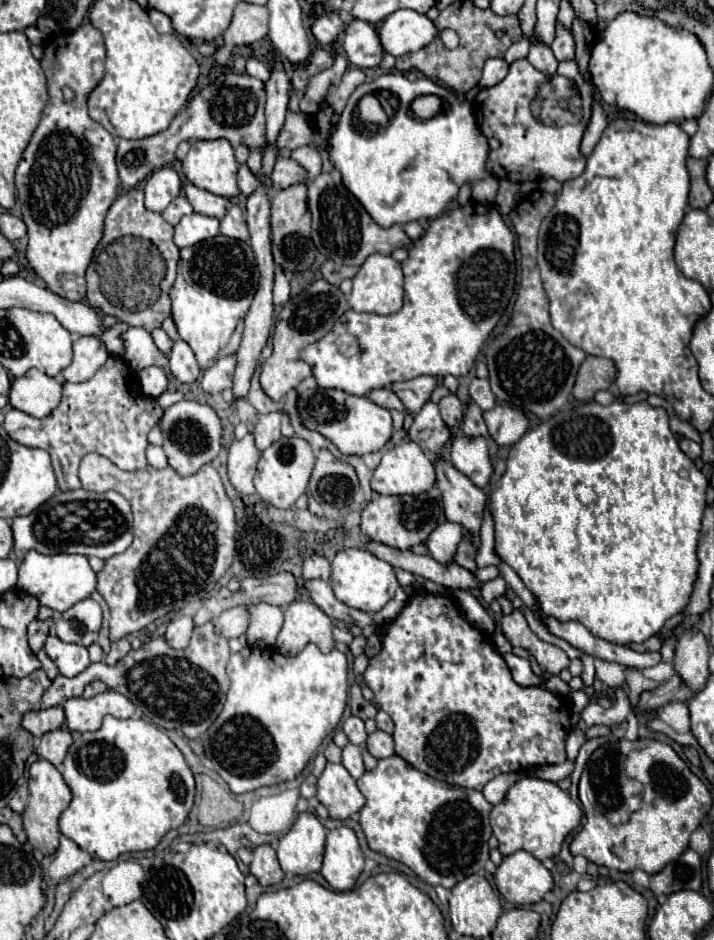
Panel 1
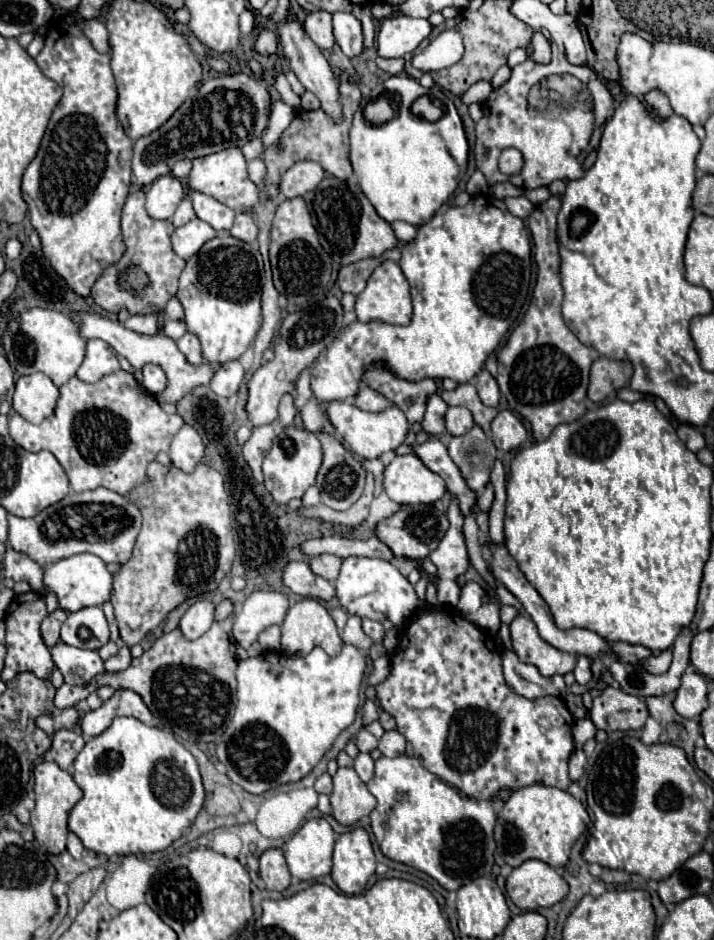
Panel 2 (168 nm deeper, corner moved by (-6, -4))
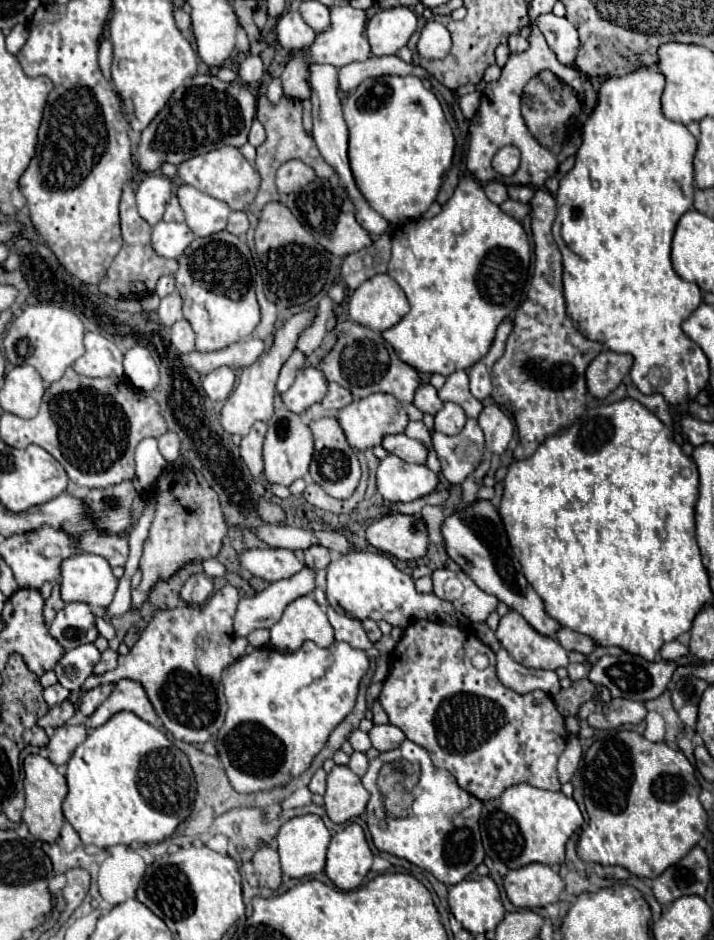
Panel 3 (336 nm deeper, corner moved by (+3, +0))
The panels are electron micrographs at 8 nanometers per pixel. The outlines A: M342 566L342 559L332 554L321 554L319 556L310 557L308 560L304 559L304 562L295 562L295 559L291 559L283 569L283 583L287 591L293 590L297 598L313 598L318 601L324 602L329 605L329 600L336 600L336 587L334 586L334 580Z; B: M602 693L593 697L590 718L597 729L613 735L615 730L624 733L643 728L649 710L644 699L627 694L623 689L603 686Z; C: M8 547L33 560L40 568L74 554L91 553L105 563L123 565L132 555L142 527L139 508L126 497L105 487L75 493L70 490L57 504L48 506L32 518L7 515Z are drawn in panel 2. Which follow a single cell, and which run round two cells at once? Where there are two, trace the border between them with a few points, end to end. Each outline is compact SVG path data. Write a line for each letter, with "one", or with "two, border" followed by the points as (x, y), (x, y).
A: two, border (307, 560), (308, 566), (312, 571), (333, 583)
B: one
C: one

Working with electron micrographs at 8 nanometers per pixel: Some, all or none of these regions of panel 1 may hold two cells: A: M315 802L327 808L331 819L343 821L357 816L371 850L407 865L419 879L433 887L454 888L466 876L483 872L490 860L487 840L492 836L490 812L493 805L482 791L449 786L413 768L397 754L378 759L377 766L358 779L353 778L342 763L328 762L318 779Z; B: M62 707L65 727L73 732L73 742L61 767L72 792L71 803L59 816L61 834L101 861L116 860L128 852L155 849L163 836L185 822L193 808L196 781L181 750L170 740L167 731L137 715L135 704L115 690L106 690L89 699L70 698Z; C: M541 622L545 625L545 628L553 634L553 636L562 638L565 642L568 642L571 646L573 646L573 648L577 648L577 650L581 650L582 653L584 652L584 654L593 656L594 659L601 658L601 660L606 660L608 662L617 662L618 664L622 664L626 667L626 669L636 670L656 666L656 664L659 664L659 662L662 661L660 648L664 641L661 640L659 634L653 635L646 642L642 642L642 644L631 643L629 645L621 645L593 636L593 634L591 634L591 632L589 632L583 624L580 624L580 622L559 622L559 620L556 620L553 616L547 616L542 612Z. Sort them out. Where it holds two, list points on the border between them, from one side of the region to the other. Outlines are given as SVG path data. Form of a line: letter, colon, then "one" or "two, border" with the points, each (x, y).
A: two, border (356, 779), (356, 785), (365, 799), (356, 813), (357, 815)
B: two, border (137, 715), (120, 718), (107, 714), (97, 729), (73, 732)
C: two, border (627, 645), (637, 651), (659, 651)

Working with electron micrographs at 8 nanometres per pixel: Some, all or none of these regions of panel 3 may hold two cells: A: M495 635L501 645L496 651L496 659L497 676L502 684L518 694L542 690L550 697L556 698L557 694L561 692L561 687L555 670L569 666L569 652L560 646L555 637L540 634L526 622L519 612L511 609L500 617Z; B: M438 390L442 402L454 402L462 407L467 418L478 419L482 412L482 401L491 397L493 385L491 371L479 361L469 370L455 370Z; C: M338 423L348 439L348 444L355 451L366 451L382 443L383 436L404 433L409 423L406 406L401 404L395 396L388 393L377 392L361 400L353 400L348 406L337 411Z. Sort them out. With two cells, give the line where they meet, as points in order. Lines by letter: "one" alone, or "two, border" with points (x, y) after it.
A: two, border (501, 647), (523, 665), (552, 669), (554, 671)
B: two, border (467, 371), (469, 391), (481, 401)
C: one

